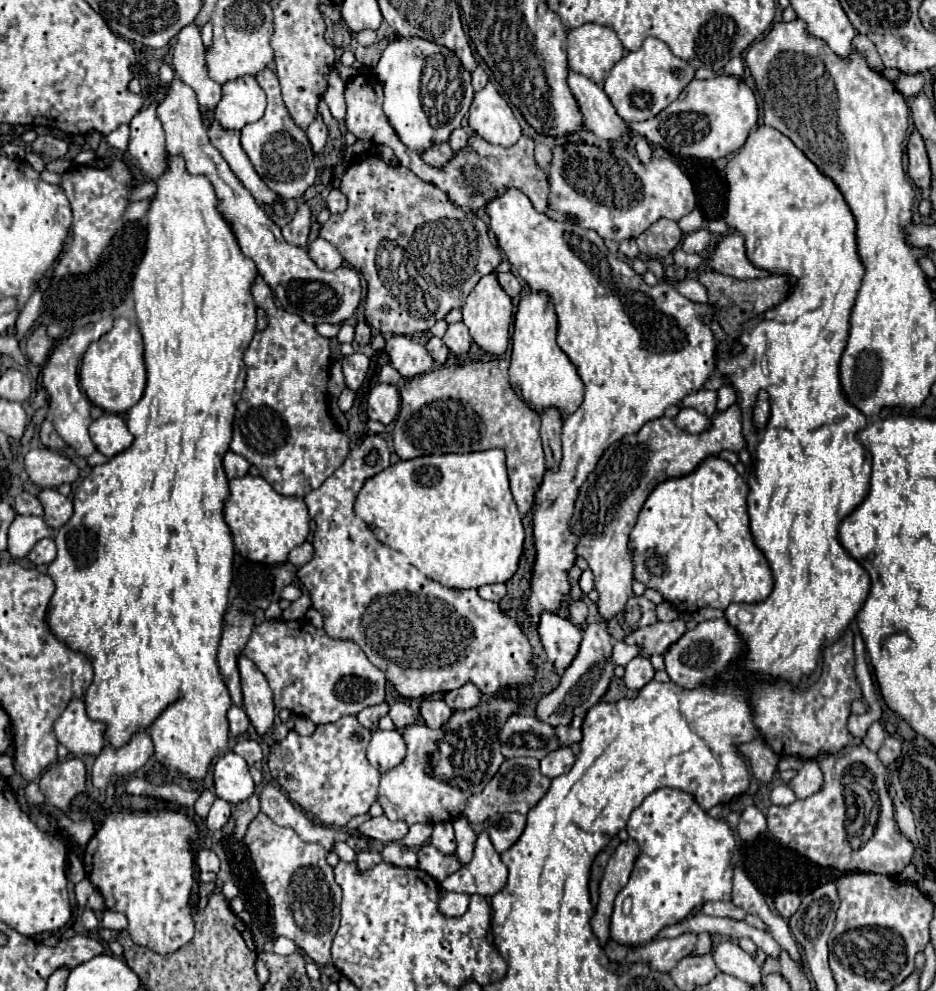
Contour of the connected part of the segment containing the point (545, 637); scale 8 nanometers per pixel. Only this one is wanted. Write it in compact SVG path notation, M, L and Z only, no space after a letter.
M552 612L540 614L536 630L548 660L552 660L552 664L560 670L568 668L572 658L578 654L582 632L564 616Z

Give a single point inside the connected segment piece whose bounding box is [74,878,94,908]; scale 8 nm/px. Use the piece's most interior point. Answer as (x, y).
(83, 889)

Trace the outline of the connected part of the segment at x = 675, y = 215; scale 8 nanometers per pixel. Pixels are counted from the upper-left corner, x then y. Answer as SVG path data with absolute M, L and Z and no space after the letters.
M560 144L554 150L552 166L550 166L550 210L546 212L552 220L568 220L566 214L576 216L576 224L582 228L596 230L604 240L622 242L626 238L640 236L648 226L652 226L660 218L680 220L696 208L696 194L690 178L680 170L680 166L672 158L652 158L650 164L642 164L632 152L624 148L616 148L614 152L602 152L600 148L588 144Z

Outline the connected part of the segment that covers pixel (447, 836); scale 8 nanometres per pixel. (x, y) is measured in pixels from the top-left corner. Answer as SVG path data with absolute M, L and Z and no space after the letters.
M450 820L434 824L434 832L430 836L430 844L434 848L438 848L446 856L456 852L456 838L454 838L454 828L452 828Z

